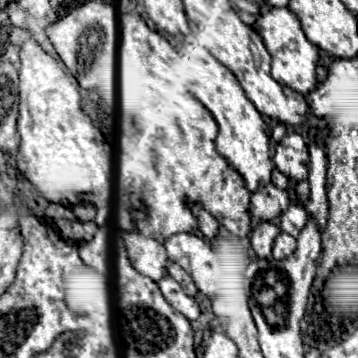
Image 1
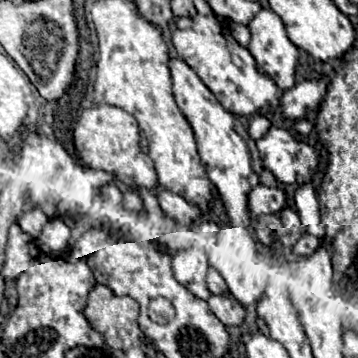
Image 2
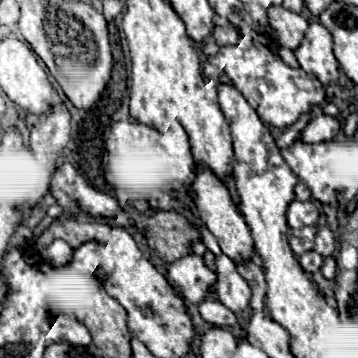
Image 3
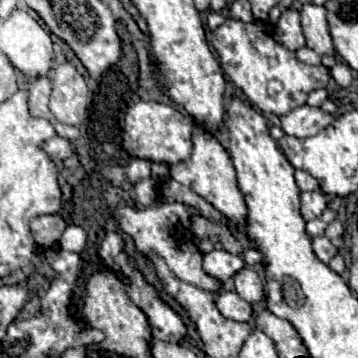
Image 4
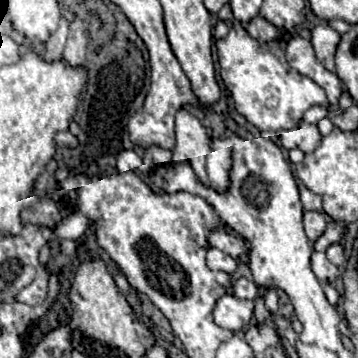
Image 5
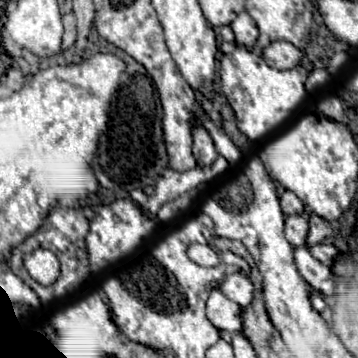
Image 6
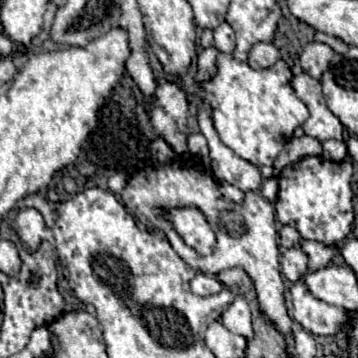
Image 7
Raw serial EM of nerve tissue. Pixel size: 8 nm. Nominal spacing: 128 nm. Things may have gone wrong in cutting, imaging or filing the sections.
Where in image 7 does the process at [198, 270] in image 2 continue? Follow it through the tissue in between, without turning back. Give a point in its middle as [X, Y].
[203, 285]

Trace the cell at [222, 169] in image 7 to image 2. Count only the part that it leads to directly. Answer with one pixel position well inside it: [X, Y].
[302, 101]

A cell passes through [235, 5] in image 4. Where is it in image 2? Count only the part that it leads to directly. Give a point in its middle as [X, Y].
[183, 6]

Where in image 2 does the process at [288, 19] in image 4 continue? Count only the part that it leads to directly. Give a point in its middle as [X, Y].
[224, 0]

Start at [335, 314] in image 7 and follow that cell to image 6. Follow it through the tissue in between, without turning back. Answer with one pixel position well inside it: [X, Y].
[321, 278]

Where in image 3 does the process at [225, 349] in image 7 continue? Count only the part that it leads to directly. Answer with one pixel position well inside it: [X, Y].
[212, 311]

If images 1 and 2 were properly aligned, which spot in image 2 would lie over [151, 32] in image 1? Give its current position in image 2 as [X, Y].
[131, 31]

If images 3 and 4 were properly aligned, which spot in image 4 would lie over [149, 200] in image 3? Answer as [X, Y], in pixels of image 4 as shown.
[156, 196]

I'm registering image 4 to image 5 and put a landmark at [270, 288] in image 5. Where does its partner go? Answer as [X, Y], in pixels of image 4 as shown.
[279, 278]

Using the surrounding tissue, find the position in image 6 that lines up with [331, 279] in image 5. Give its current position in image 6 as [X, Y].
[315, 276]

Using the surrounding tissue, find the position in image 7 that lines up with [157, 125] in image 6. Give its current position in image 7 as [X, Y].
[132, 125]

